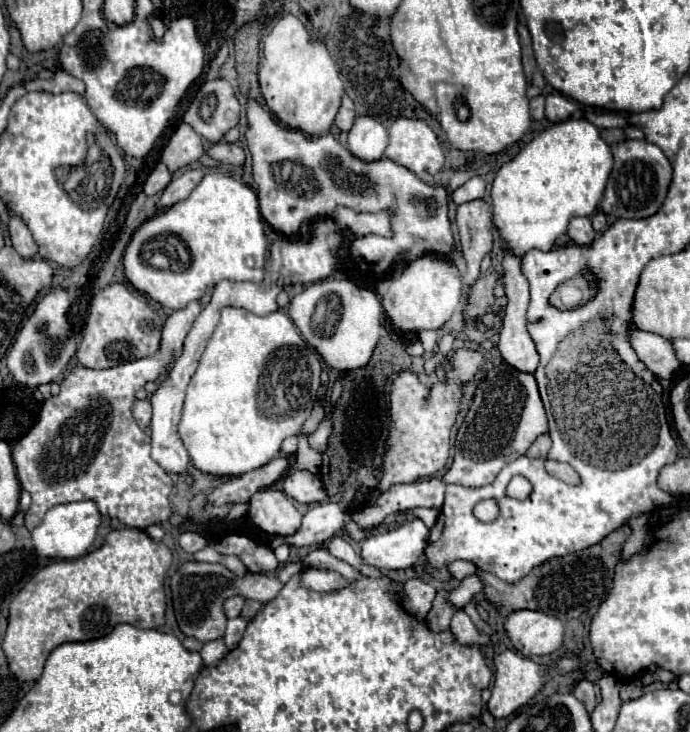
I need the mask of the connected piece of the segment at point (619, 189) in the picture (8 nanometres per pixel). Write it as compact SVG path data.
M623 141L613 145L613 159L615 165L601 199L603 213L617 219L645 219L655 215L671 183L671 163L663 151L649 141Z

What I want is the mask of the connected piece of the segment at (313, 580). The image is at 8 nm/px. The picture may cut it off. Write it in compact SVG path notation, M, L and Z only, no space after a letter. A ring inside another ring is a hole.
M305 569L301 585L313 591L335 591L347 585L347 579L343 579L335 571L317 571L317 569Z

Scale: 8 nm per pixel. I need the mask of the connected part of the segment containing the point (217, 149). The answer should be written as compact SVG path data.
M221 141L221 143L213 145L207 153L215 161L219 161L223 165L229 165L229 167L243 167L243 163L245 163L245 153L243 153L243 149L237 143Z

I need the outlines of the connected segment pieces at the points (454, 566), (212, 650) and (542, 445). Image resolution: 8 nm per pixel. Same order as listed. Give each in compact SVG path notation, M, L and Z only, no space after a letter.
M453 561L453 563L449 563L449 573L455 577L455 579L463 579L465 575L471 575L471 573L477 573L477 567L473 565L473 563L469 563L469 561Z
M223 639L207 641L199 653L201 653L205 665L213 665L213 663L219 663L223 659L223 655L227 653L227 645Z
M545 433L545 435L539 435L539 437L533 441L533 445L529 447L529 451L527 451L525 455L527 455L527 457L539 457L539 459L545 459L549 447L551 447L551 439L549 439L549 435Z

